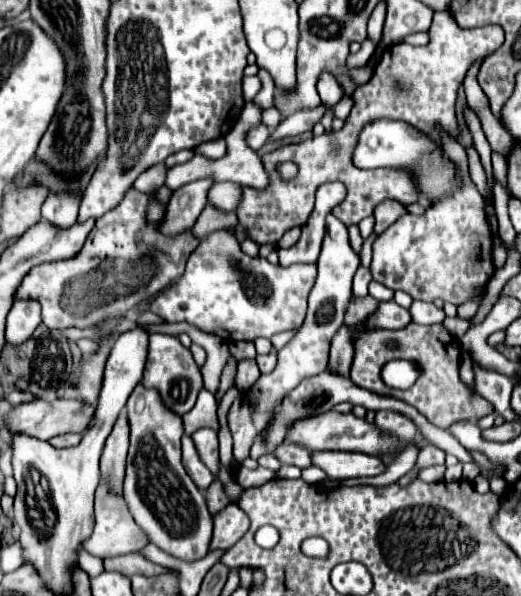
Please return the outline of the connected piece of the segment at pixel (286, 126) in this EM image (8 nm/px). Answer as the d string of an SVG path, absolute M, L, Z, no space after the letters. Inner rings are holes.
M316 107L316 109L302 109L296 115L290 115L286 119L280 121L280 125L272 131L270 141L278 141L278 139L286 139L286 137L296 137L302 135L306 131L312 131L314 123L320 121L324 113L324 107Z

